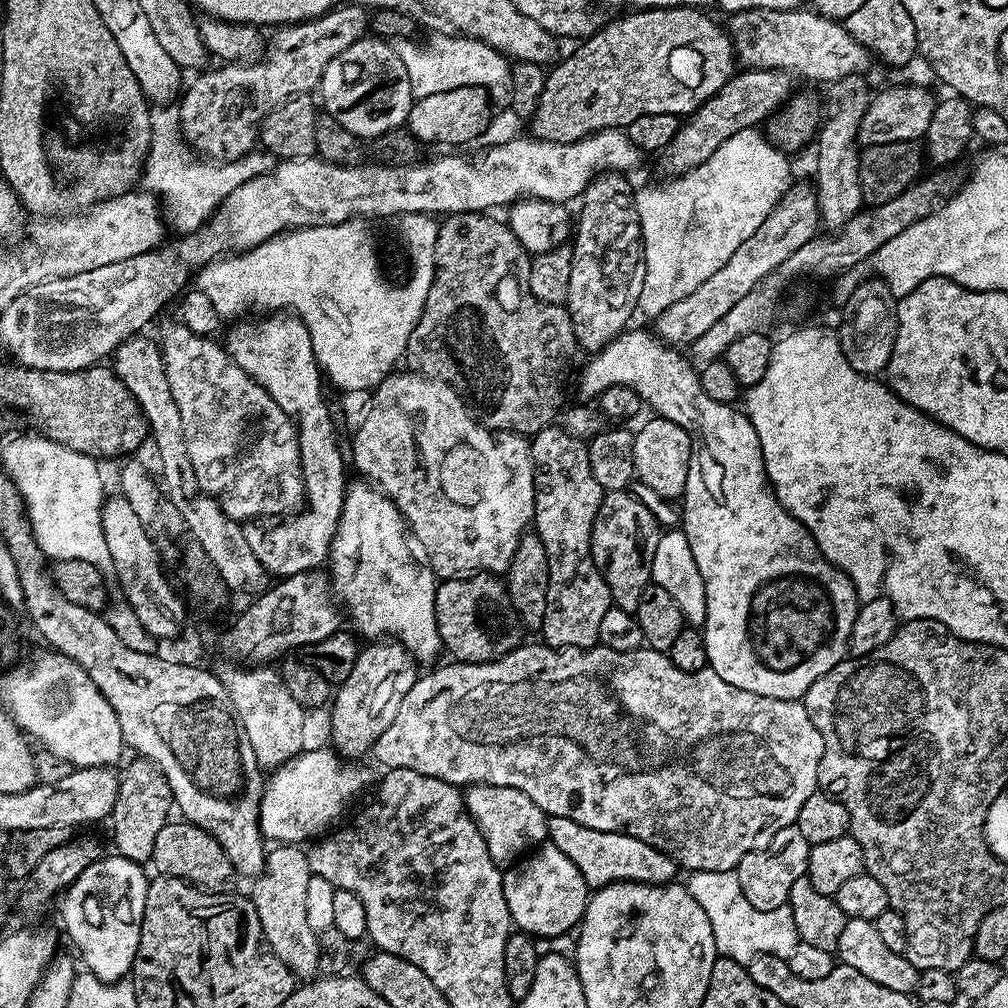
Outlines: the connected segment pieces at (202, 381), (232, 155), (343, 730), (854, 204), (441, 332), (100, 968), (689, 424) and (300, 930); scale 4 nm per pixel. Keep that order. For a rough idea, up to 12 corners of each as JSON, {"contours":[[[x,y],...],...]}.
{"contours":[[[207,336],[162,339],[198,486],[305,507],[296,422]],[[340,4],[279,27],[260,59],[199,73],[181,137],[217,163],[255,149],[265,117],[311,93],[367,35]],[[403,644],[357,651],[330,704],[331,747],[367,757],[418,678]],[[860,74],[835,85],[840,105],[818,132],[820,223],[844,228],[862,207]],[[454,213],[411,371],[528,438],[578,352],[503,219]],[[95,860],[63,889],[60,920],[83,967],[131,973],[149,873]],[[635,326],[584,368],[692,439],[707,667],[800,700],[858,597],[780,505],[739,407]],[[277,843],[251,881],[270,950],[301,981],[320,972],[306,919],[312,871],[300,844]]]}

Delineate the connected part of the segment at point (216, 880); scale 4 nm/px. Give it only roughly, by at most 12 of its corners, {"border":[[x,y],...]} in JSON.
{"border":[[162,826],[151,867],[213,894],[238,873],[207,827]]}

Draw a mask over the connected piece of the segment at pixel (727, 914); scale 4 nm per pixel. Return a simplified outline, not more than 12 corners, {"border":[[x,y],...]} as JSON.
{"border":[[735,871],[687,878],[717,953],[787,961],[802,942],[790,908],[758,910]]}

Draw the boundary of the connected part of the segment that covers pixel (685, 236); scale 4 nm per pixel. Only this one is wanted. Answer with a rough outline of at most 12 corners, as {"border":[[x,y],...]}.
{"border":[[747,128],[635,193],[661,316],[718,274],[788,191]]}

